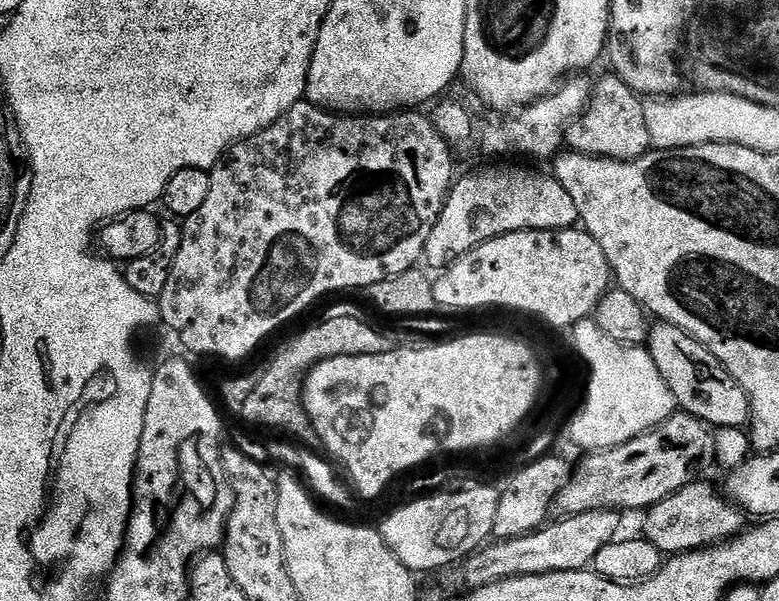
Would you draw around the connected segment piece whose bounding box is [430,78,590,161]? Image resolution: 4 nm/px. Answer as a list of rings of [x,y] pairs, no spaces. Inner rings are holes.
[[[584,78],[569,79],[550,95],[525,104],[518,114],[513,115],[516,116],[513,120],[483,120],[462,101],[449,98],[441,99],[435,105],[437,108],[430,112],[430,119],[440,137],[453,149],[477,148],[484,156],[529,156],[532,160],[551,161],[561,151],[569,124],[588,106],[590,84],[580,79]]]

